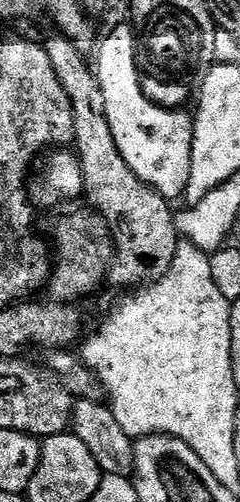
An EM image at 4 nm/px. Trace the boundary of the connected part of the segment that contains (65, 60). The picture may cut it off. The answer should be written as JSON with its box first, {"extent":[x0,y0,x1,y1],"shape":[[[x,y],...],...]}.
{"extent":[45,34,181,290],"shape":[[[52,34],[45,40],[49,62],[65,86],[73,106],[75,127],[74,151],[81,162],[83,175],[83,196],[90,207],[107,220],[115,242],[115,259],[109,273],[113,282],[123,290],[135,290],[148,282],[160,280],[173,266],[177,246],[181,243],[179,231],[175,228],[175,212],[164,196],[157,194],[129,166],[113,142],[113,130],[109,130],[109,118],[105,114],[105,94],[97,82],[92,65],[78,44],[66,36]]]}

